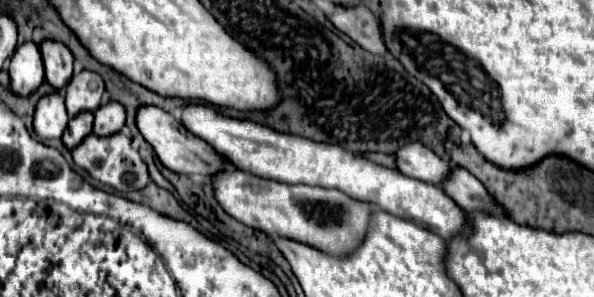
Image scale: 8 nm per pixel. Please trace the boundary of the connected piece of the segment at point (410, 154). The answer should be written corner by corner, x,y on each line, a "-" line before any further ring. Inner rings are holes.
411,142
395,152
395,166
409,178
439,184
447,172
449,162
441,160
433,150
425,148
421,142

